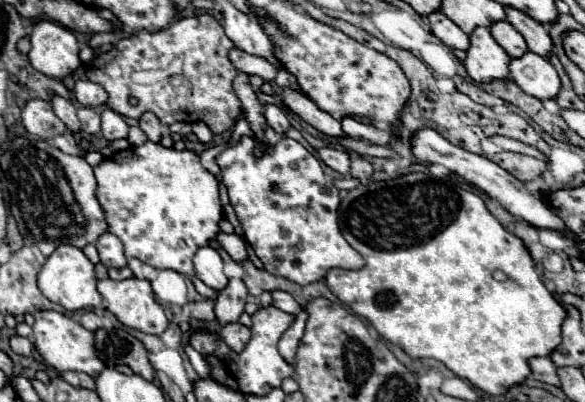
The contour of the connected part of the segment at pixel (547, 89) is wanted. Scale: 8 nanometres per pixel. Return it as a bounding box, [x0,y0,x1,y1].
[511,52,561,100]

